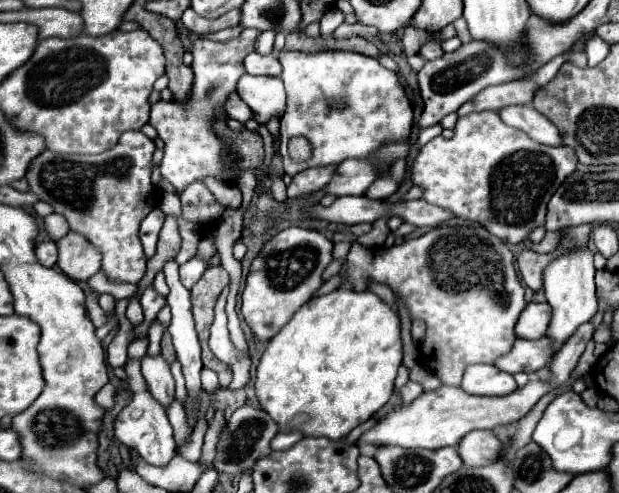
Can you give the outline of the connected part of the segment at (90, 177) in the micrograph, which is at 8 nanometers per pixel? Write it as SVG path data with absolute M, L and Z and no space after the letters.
M128 130L120 136L120 142L102 154L56 154L44 150L38 154L28 170L26 182L28 190L38 196L38 200L48 202L56 214L62 214L72 232L88 238L88 242L102 254L102 272L112 282L138 284L146 272L146 256L138 238L140 222L156 208L156 186L150 180L152 174L152 154L156 146L140 130Z

